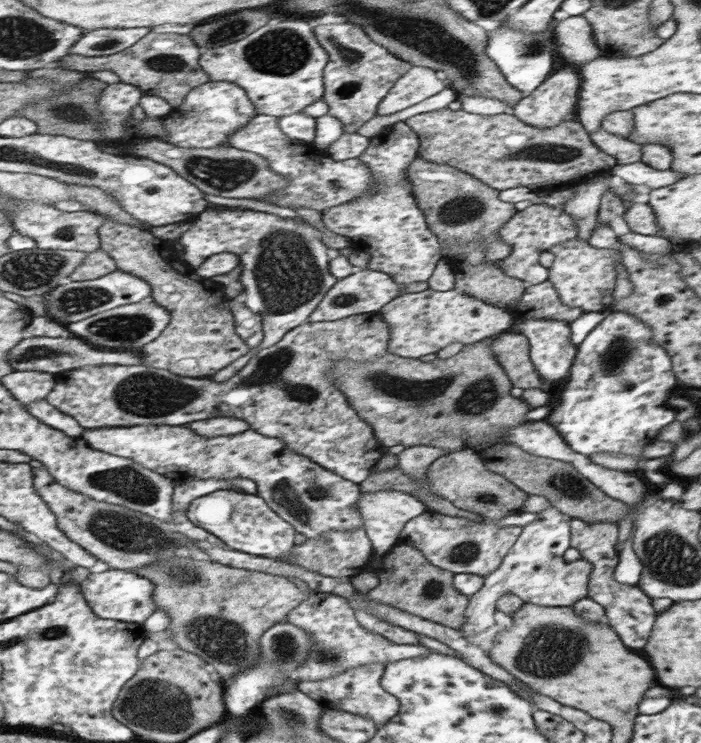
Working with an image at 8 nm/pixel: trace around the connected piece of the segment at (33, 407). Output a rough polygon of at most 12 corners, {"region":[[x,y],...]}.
{"region":[[48,400],[28,404],[33,416],[72,438],[82,439],[85,428]]}

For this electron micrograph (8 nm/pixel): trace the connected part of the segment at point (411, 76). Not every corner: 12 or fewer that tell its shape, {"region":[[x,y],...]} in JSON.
{"region":[[412,65],[380,101],[396,114],[446,89],[436,70]]}

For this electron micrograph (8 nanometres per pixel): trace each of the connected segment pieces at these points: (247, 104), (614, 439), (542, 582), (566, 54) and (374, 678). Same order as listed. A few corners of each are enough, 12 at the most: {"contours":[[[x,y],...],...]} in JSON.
{"contours":[[[208,82],[165,118],[184,148],[229,144],[259,112],[247,90]],[[609,316],[578,346],[546,422],[622,472],[674,421],[674,364]],[[551,505],[523,526],[471,594],[464,637],[494,624],[504,594],[572,606],[591,565],[563,558],[571,519]],[[583,16],[559,20],[556,53],[584,66],[602,54]],[[372,663],[299,681],[324,708],[391,722],[399,699]]]}

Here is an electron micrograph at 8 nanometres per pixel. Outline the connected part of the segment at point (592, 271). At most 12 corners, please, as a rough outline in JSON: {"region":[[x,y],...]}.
{"region":[[576,237],[548,248],[564,304],[609,310],[620,254]]}

